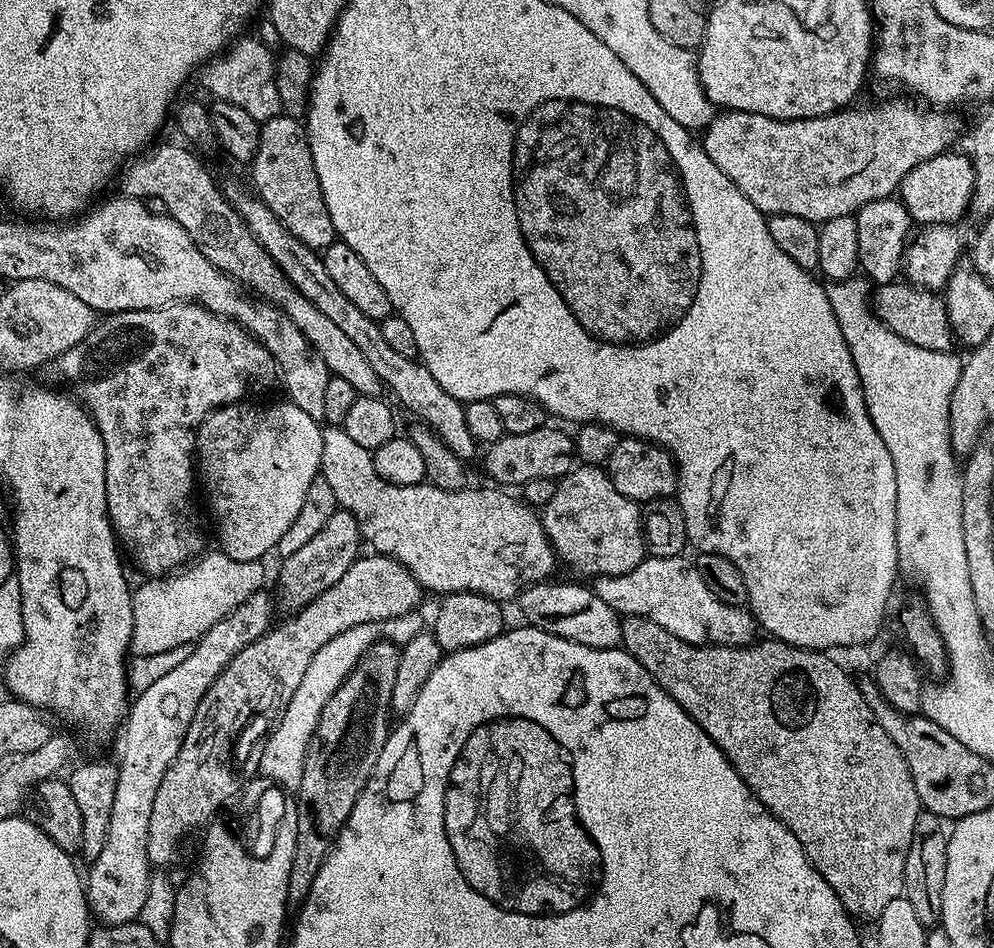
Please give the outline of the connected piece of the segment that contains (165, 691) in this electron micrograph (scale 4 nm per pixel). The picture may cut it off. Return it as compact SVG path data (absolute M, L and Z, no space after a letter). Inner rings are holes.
M261 590L246 598L232 613L218 621L212 629L205 633L196 643L192 651L185 655L184 661L169 670L158 682L146 686L131 701L127 717L122 725L124 732L124 749L118 759L118 786L114 790L114 806L110 810L110 830L106 830L106 846L102 846L102 854L91 861L92 868L86 872L86 895L88 906L93 917L101 925L112 925L139 921L140 911L146 903L148 883L154 875L148 863L148 835L150 834L150 813L154 807L154 798L158 794L158 786L162 786L162 778L166 778L166 770L170 770L170 762L178 758L180 741L183 740L194 714L198 710L198 702L210 690L210 686L222 674L222 670L252 640L265 635L273 627L272 604L268 601L267 591Z

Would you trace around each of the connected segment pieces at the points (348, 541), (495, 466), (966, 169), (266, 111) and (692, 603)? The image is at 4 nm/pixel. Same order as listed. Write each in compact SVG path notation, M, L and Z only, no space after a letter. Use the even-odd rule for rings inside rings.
M338 510L295 554L283 557L280 568L280 604L295 614L310 603L318 594L330 590L362 552L362 537L354 514Z
M545 426L530 430L530 434L505 436L497 444L487 445L484 456L484 468L488 471L489 481L500 486L523 486L530 478L550 478L557 481L567 472L577 467L576 442L560 428Z
M945 150L940 155L914 166L910 174L900 183L898 189L899 199L904 201L906 210L912 215L913 221L917 225L925 226L930 224L956 224L963 221L962 218L969 211L972 194L975 190L975 170L973 161L967 155L959 156L956 150Z
M259 38L244 39L237 39L227 51L209 60L199 76L212 98L242 106L250 118L263 122L281 115L278 87L275 85L276 60Z
M687 555L646 556L624 575L593 577L590 587L621 616L650 618L674 637L694 645L718 644L744 647L758 636L758 625L749 609L715 598ZM757 632L757 633L756 633Z

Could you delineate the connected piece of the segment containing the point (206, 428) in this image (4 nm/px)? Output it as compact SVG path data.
M237 402L226 404L223 408L216 408L209 412L208 417L201 422L196 429L196 454L198 461L198 480L204 483L204 492L208 495L208 500L212 503L212 516L216 519L216 532L220 535L219 551L228 555L230 558L240 560L260 560L267 552L271 553L275 549L278 538L286 534L286 529L298 518L298 509L302 506L302 501L306 498L306 490L310 487L310 482L320 475L320 459L322 458L322 428L314 418L298 406L291 402L284 404L272 404L269 408L255 408L249 402Z

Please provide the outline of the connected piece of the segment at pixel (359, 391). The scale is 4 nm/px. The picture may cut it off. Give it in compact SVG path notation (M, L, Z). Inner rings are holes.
M159 144L137 155L123 169L119 177L120 184L124 187L121 188L123 195L162 198L167 214L182 224L197 244L198 250L218 270L232 276L237 284L243 285L249 293L283 309L290 321L298 326L316 348L331 375L346 378L346 382L354 386L357 396L380 396L382 385L370 362L366 362L365 356L358 351L358 346L354 346L354 342L350 342L350 337L345 332L338 330L338 326L334 326L334 322L330 322L330 318L326 318L326 314L322 314L322 310L318 310L318 306L314 306L310 298L303 296L289 282L286 274L274 262L274 258L270 258L270 254L262 248L258 238L250 234L238 210L230 206L230 202L224 197L223 187L218 180L216 184L215 178L208 173L207 166L199 160L201 157L187 147L184 149L176 144Z

